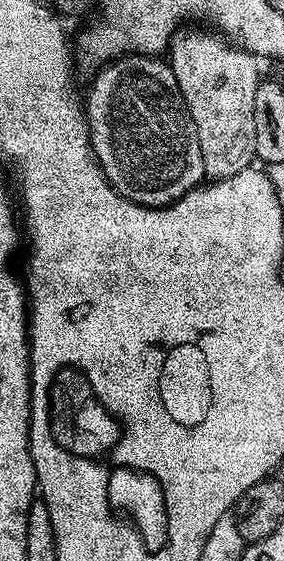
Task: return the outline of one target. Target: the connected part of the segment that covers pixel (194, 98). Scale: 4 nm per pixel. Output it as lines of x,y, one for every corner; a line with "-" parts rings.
176,31
169,45
169,63
177,78
179,93
187,105
203,155
203,175
208,181
224,180
241,170
252,167
255,155
255,111
253,102
261,83
260,61
246,48
236,46
218,31
183,32

